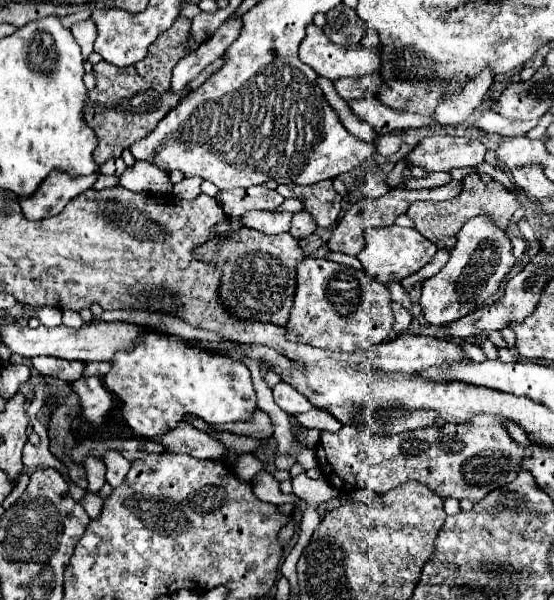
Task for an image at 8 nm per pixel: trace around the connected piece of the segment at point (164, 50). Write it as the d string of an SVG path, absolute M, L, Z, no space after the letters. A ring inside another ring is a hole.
M178 17L174 25L154 41L150 47L146 59L130 65L130 67L114 67L106 61L93 66L93 73L96 77L95 91L90 91L86 101L86 121L94 131L98 133L98 147L94 151L94 161L98 165L106 163L108 159L122 157L122 151L130 149L134 141L140 141L148 133L154 131L158 121L174 109L186 95L188 87L182 89L182 93L170 93L170 77L174 65L186 55L196 51L198 43L190 45L190 19ZM112 86L112 107L102 105L96 97L96 93L106 93Z

